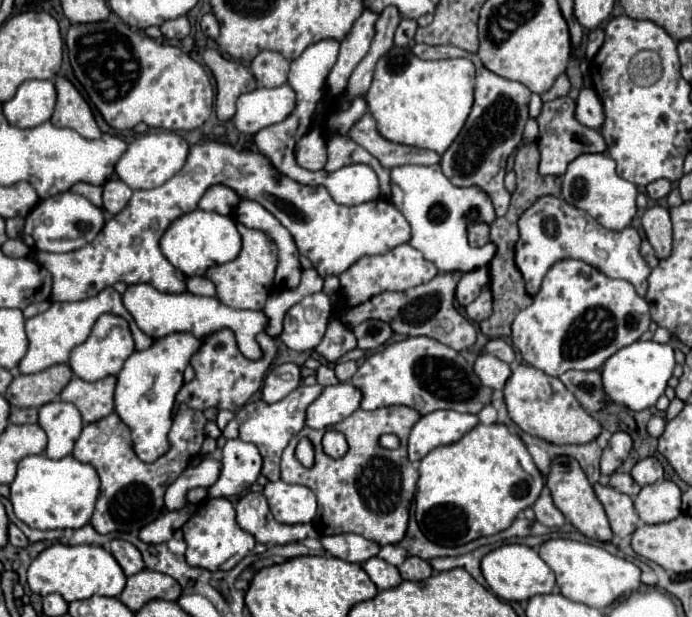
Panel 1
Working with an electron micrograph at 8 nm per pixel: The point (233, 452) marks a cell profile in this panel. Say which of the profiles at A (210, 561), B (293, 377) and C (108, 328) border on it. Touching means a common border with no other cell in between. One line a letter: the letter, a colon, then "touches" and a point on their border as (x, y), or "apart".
A: touches (218, 497)
B: apart
C: apart

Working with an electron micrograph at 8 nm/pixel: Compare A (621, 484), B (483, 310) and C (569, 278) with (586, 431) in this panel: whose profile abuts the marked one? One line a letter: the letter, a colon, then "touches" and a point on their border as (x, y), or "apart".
A: apart
B: apart
C: touches (540, 370)

